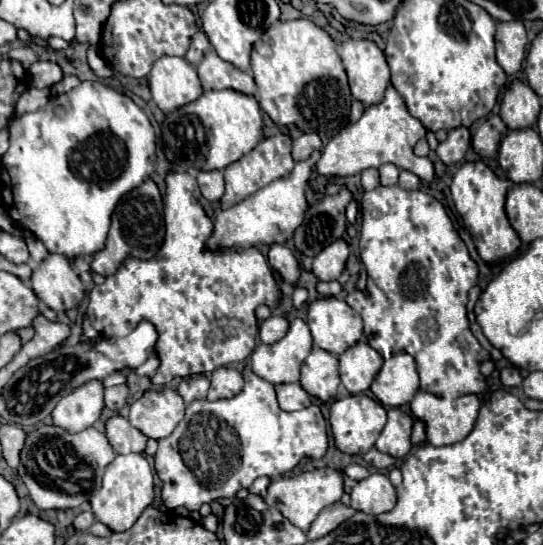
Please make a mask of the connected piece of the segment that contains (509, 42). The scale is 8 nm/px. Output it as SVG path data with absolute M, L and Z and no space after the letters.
M496 24L496 60L506 74L516 74L526 56L526 30L522 24Z

